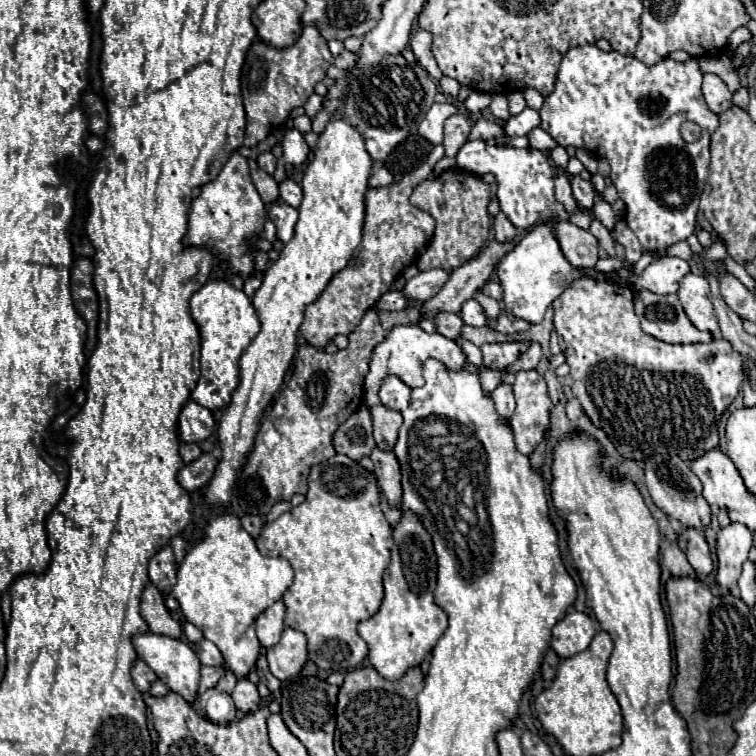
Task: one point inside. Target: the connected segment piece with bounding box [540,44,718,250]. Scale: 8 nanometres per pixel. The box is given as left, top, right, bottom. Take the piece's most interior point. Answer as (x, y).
(613, 105)

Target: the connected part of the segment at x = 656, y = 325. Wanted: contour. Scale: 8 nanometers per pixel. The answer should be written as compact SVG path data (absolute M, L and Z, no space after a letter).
M638 292L634 298L636 314L642 330L668 344L710 342L712 334L698 330L684 314L676 294L658 296L654 292Z

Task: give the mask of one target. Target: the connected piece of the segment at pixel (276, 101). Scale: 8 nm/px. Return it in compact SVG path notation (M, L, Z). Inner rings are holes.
M306 26L294 46L274 48L256 38L246 54L242 66L242 98L246 110L246 148L254 148L262 142L270 130L282 124L296 106L304 106L308 96L314 92L314 84L326 76L328 66L334 64L334 56L328 50L328 42L314 26ZM264 92L258 100L258 94Z

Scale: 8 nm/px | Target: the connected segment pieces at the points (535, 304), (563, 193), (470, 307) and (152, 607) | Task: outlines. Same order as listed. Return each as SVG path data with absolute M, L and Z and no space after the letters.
M554 216L538 220L536 226L496 266L500 284L504 288L504 310L516 318L524 318L530 324L542 322L552 300L556 300L574 280L582 276L582 270L572 266L560 250L554 230L556 222L558 220Z
M558 170L558 178L556 178L556 200L564 206L568 216L578 210L578 204L576 204L574 196L572 196L572 188L570 188L570 184L568 184L562 170Z
M470 298L468 302L462 304L462 320L468 326L486 326L488 324L488 318L486 318L482 306L474 298Z
M152 584L146 586L140 606L142 606L142 616L150 626L150 632L162 634L168 638L180 638L182 636L180 622L172 618L172 614L164 606L164 598L156 590L156 586L152 586Z

